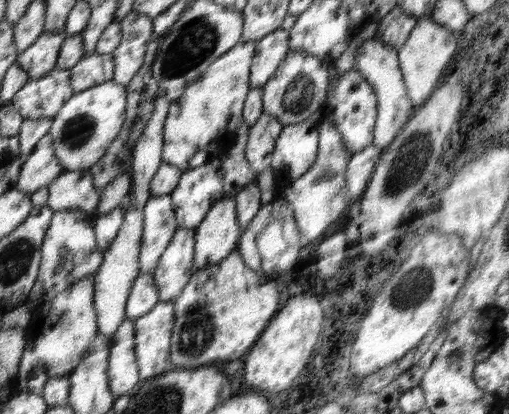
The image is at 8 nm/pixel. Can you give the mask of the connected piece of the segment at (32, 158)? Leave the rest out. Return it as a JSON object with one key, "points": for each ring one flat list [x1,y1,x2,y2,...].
{"points":[[49,134,44,135,31,155,21,163,16,188,35,193,43,187,48,187,64,170,55,155,52,137]]}

